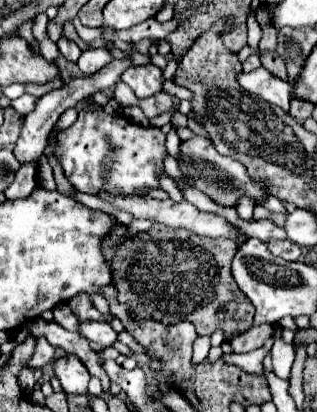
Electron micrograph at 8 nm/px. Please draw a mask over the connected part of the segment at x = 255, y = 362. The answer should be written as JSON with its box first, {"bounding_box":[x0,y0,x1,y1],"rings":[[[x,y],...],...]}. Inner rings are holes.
{"bounding_box":[224,335,274,374],"rings":[[[274,335],[268,339],[262,348],[258,348],[258,350],[254,350],[254,352],[248,352],[248,354],[226,354],[226,356],[224,356],[224,360],[226,360],[228,364],[242,366],[246,372],[262,374],[262,360],[264,360],[266,352],[271,350],[273,345],[273,338]]]}

